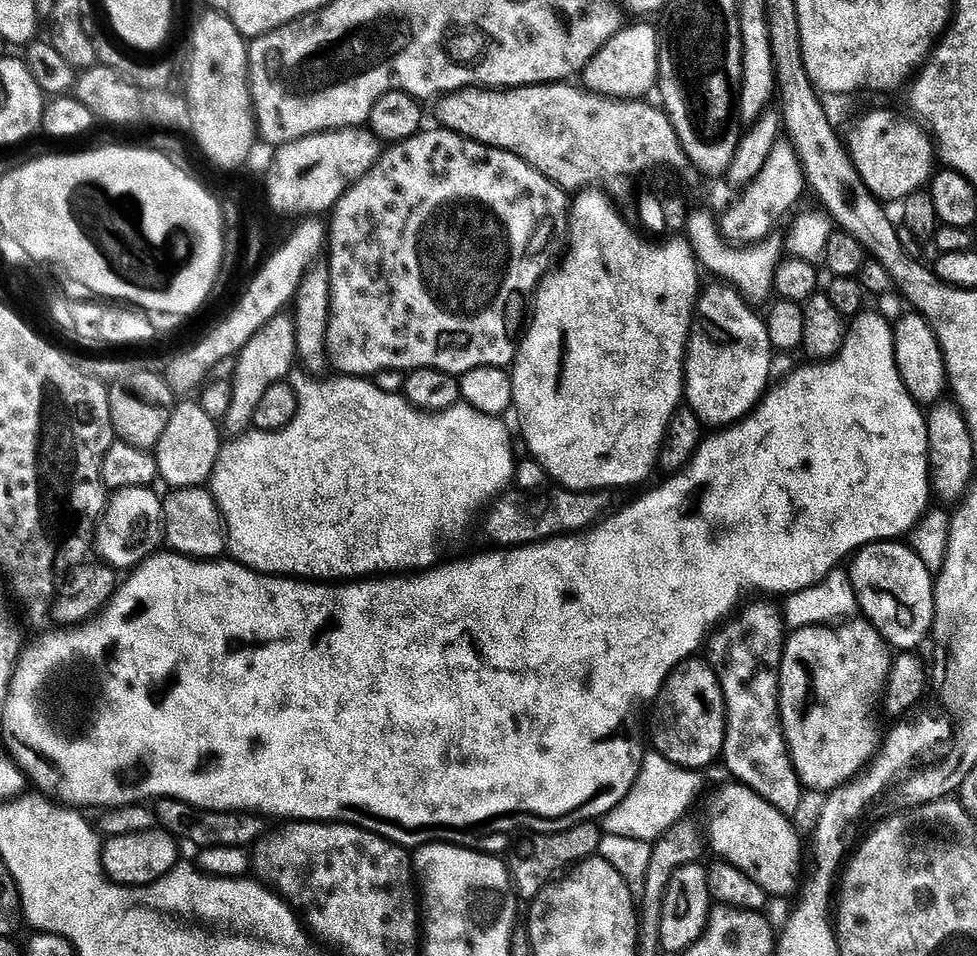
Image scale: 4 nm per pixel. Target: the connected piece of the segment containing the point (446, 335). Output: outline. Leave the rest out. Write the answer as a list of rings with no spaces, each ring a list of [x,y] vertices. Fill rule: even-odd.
[[[436,126],[433,132],[422,130],[409,140],[391,145],[376,165],[344,192],[330,213],[330,252],[332,265],[327,265],[332,283],[332,299],[328,313],[327,359],[337,368],[337,373],[348,378],[372,378],[377,372],[416,372],[419,368],[433,368],[457,378],[470,370],[479,368],[507,369],[516,361],[518,337],[522,332],[520,319],[525,319],[530,300],[524,296],[508,296],[512,288],[521,284],[528,294],[535,293],[542,271],[536,259],[547,250],[556,236],[556,227],[567,229],[570,224],[570,196],[550,178],[538,174],[525,160],[506,150],[491,148],[470,138],[451,132],[446,127]]]

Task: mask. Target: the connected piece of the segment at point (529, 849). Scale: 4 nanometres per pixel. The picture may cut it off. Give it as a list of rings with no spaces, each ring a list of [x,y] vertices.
[[[589,822],[576,824],[573,828],[567,828],[565,832],[532,834],[524,838],[528,840],[518,841],[516,849],[506,856],[508,873],[512,875],[512,883],[517,897],[525,902],[535,900],[536,895],[544,888],[549,887],[565,870],[571,869],[583,860],[592,859],[601,851],[600,836],[602,837],[601,825]]]

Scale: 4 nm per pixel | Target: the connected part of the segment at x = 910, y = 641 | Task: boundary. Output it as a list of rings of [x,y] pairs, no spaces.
[[[885,540],[868,544],[851,557],[852,589],[863,619],[880,631],[881,638],[896,650],[916,650],[936,624],[936,585],[934,576],[907,543]]]

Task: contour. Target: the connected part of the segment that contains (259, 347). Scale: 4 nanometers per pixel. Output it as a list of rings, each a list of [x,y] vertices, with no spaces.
[[[291,315],[275,316],[254,336],[250,342],[235,357],[236,373],[230,376],[232,397],[230,410],[226,410],[222,421],[222,428],[229,437],[235,438],[244,435],[252,428],[254,410],[258,410],[258,401],[270,390],[270,386],[289,379],[290,373],[297,367],[296,355],[296,321]]]

